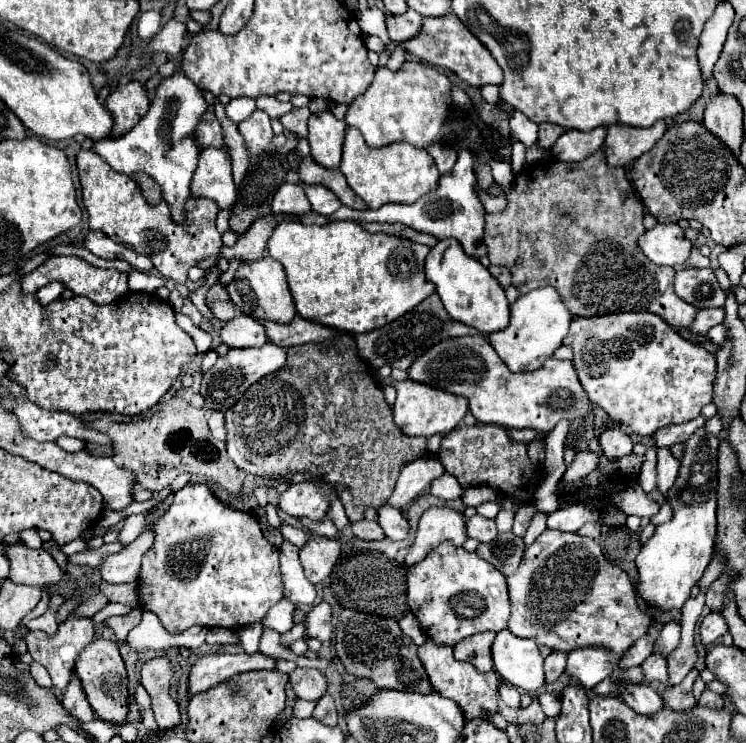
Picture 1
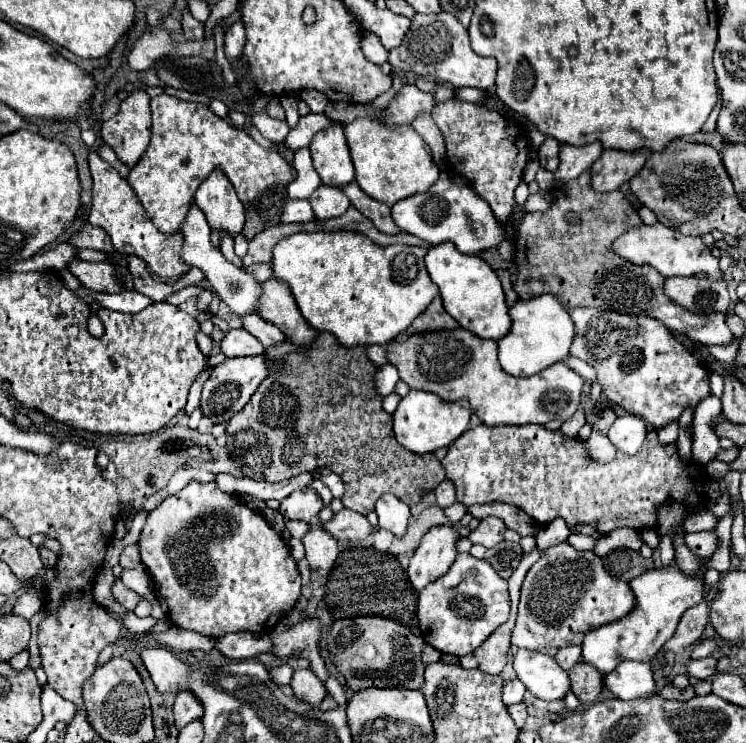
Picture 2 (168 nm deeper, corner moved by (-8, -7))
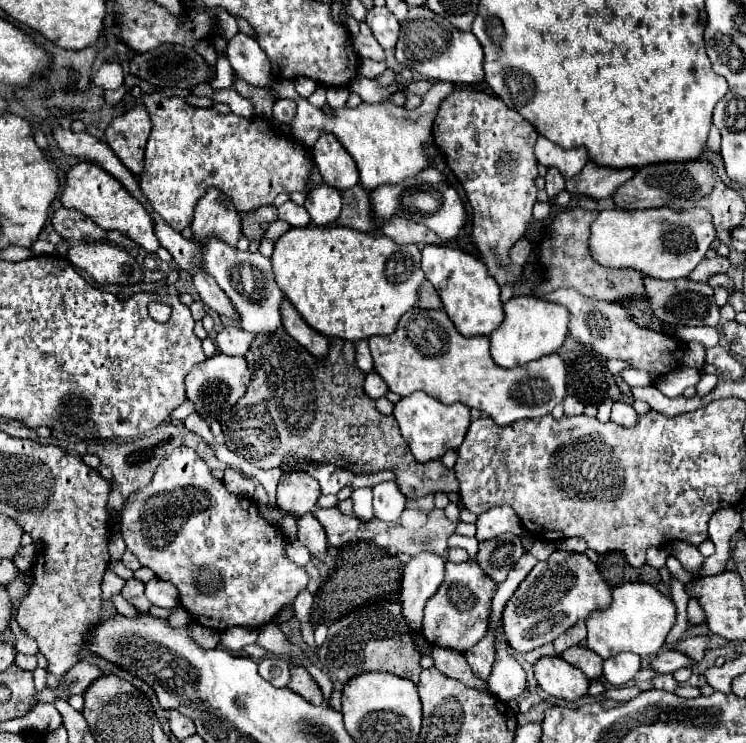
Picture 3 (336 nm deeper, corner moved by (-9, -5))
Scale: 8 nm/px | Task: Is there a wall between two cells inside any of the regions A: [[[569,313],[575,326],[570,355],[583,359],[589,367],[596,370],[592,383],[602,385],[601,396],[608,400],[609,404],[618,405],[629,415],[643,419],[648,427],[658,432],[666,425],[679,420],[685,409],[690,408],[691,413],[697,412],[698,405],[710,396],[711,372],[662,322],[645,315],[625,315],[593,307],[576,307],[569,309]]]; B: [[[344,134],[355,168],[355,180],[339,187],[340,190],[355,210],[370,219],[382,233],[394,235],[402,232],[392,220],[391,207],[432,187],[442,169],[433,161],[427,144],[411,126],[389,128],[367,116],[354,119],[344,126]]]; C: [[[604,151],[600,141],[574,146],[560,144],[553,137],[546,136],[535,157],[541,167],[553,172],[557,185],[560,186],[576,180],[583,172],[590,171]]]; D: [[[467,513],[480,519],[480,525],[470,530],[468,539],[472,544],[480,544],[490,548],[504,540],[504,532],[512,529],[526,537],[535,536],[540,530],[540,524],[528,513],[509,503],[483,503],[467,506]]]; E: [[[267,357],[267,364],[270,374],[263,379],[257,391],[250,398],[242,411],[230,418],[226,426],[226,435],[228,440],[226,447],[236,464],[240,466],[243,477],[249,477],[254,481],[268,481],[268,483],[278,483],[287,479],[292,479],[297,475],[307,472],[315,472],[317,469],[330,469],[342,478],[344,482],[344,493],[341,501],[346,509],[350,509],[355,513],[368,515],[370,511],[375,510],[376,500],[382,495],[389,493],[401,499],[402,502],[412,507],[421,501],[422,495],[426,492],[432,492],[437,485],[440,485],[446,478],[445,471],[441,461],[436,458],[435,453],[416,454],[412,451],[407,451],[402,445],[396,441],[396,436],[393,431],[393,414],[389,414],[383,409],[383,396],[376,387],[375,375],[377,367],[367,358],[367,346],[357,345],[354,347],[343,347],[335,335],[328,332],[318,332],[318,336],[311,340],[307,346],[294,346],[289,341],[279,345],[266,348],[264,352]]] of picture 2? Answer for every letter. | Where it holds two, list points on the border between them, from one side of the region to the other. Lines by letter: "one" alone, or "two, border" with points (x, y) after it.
A: one
B: two, border (355, 179), (355, 182), (364, 192), (390, 207)
C: two, border (561, 144), (558, 158), (555, 172)
D: two, border (480, 520), (485, 516), (494, 515), (500, 518), (507, 527)
E: one

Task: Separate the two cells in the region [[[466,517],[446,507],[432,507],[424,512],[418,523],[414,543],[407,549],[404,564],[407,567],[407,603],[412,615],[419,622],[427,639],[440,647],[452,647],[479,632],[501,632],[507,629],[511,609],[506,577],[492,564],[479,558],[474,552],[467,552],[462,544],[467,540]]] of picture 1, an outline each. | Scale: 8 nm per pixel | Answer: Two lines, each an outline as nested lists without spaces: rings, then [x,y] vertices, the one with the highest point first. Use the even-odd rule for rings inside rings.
[[[432,507],[424,512],[418,523],[414,543],[404,558],[406,567],[414,566],[442,543],[462,546],[467,540],[466,517],[446,507]]]
[[[442,543],[414,566],[407,567],[407,603],[427,639],[452,647],[479,632],[507,629],[511,609],[506,577],[474,552]]]

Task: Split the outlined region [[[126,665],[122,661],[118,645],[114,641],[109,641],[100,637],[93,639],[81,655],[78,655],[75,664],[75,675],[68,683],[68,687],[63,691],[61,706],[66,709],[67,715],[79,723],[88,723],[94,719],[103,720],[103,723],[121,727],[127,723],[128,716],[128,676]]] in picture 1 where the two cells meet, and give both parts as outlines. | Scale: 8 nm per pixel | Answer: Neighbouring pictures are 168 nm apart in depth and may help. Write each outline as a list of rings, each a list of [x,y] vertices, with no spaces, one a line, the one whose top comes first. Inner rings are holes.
[[[103,637],[93,639],[82,650],[81,655],[78,655],[75,675],[80,680],[83,694],[86,694],[95,719],[103,720],[103,723],[113,724],[115,727],[121,727],[127,723],[129,689],[126,673],[126,665],[124,665],[118,645],[114,641],[106,640]]]
[[[73,675],[73,680],[68,683],[68,687],[63,691],[61,706],[66,709],[67,715],[79,723],[88,723],[94,720],[94,712],[88,704],[86,694],[83,694],[80,680]]]

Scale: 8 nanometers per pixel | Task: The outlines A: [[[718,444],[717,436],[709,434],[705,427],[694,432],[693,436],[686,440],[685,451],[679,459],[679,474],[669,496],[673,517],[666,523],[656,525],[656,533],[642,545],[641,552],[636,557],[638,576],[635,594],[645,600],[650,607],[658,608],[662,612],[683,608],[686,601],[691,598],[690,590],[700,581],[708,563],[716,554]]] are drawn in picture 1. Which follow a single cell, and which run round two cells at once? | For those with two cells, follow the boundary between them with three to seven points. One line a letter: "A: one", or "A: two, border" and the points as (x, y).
A: one

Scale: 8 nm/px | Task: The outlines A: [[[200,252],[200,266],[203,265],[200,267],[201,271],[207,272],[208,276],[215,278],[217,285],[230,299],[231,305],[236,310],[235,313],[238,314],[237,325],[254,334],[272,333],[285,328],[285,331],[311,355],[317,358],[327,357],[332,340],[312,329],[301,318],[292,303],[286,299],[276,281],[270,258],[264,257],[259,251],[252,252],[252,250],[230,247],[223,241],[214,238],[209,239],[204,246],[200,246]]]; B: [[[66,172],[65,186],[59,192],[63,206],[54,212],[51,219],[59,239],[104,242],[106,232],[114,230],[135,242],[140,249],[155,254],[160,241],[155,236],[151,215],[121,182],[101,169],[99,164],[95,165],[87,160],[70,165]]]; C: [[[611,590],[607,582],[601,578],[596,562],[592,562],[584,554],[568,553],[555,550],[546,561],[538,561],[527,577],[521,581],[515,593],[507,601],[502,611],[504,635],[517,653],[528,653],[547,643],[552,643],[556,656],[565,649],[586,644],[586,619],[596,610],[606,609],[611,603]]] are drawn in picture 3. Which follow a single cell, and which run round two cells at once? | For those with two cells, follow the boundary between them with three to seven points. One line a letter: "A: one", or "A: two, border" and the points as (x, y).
A: two, border (285, 297), (281, 301), (279, 308), (282, 327)
B: two, border (63, 206), (79, 210), (106, 231)
C: two, border (585, 620), (580, 619), (552, 641)

